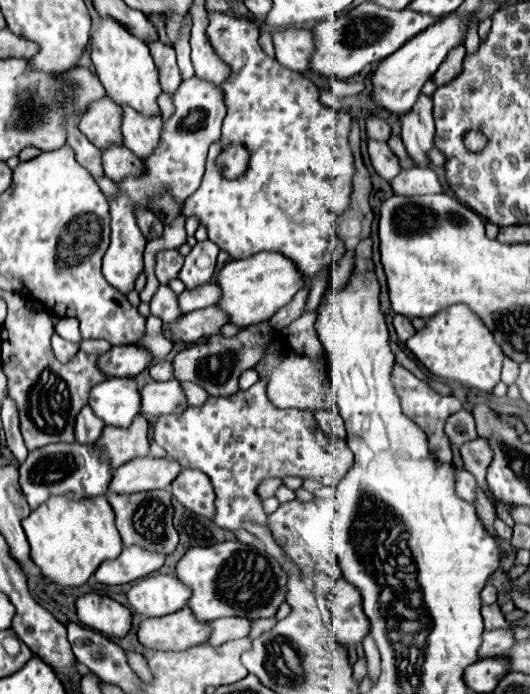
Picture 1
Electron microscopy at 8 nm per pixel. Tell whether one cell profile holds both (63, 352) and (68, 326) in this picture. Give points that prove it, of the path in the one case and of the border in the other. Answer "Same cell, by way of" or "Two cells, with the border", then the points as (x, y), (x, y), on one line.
Two cells, with the border (55, 332), (66, 341), (80, 344)

